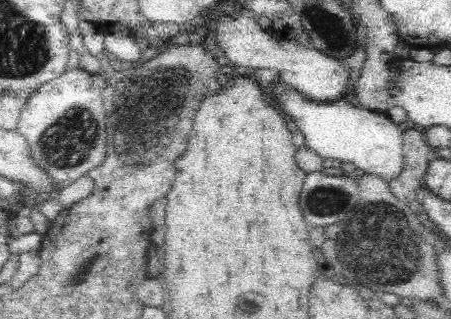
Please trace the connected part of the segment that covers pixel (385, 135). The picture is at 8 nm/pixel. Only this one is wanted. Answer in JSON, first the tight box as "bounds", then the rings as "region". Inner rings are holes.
{"bounds":[266,77,404,182],"region":[[[276,77],[273,87],[266,92],[266,95],[273,103],[277,103],[277,107],[287,120],[295,122],[298,130],[305,136],[304,146],[316,151],[324,160],[349,161],[366,174],[378,176],[386,182],[393,181],[404,171],[403,132],[387,115],[355,107],[352,105],[352,99],[347,96],[335,102],[313,102],[292,87],[285,85],[280,77]]]}

